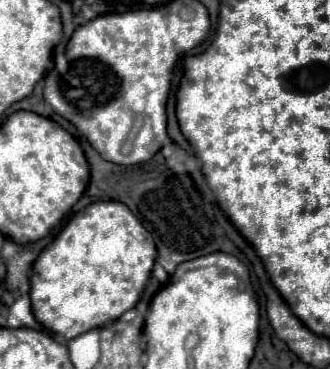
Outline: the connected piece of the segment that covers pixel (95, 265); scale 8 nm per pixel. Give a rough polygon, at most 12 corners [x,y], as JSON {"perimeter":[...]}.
{"perimeter":[[125,203],[75,213],[33,263],[67,341],[133,309],[155,241]]}

